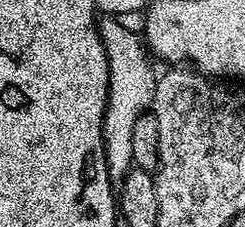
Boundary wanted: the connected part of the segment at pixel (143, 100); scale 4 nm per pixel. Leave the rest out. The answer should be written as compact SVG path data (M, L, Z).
M114 16L99 17L96 22L108 60L108 96L102 117L102 144L106 150L106 169L114 180L125 178L132 168L132 128L138 117L151 109L156 81L155 63L143 39L139 35L137 38L122 22L125 21Z

